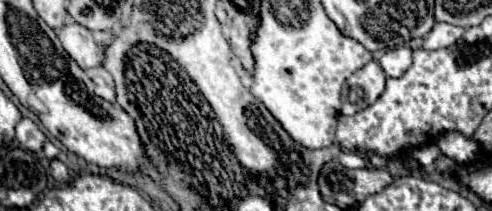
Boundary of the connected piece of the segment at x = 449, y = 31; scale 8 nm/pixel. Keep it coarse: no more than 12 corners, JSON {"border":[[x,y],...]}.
{"border":[[436,23],[422,49],[444,49],[462,37],[464,29]]}

